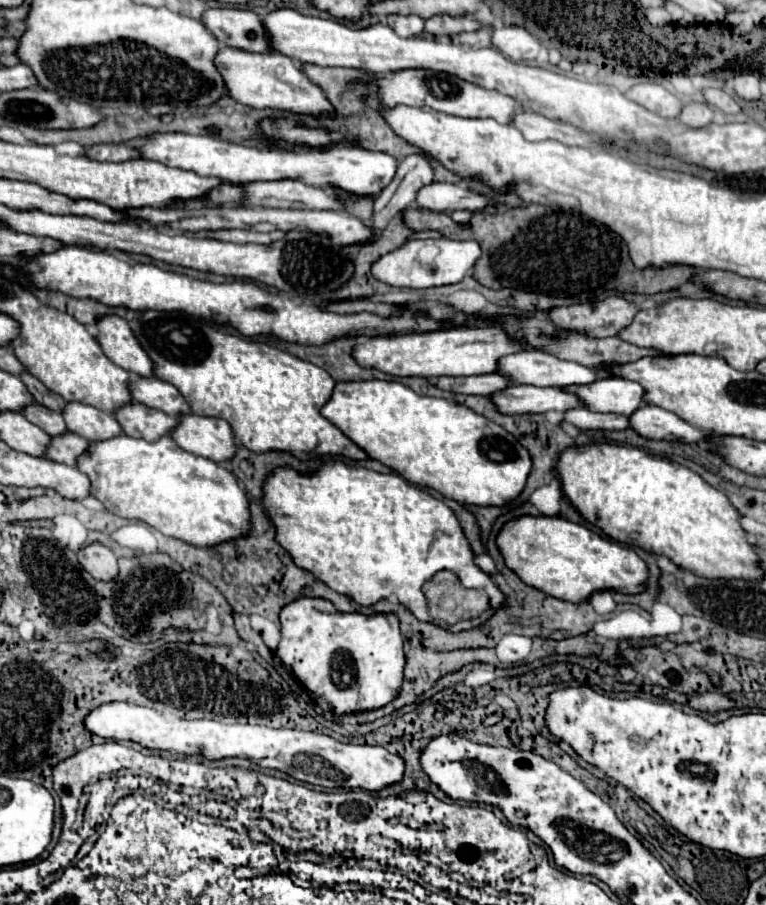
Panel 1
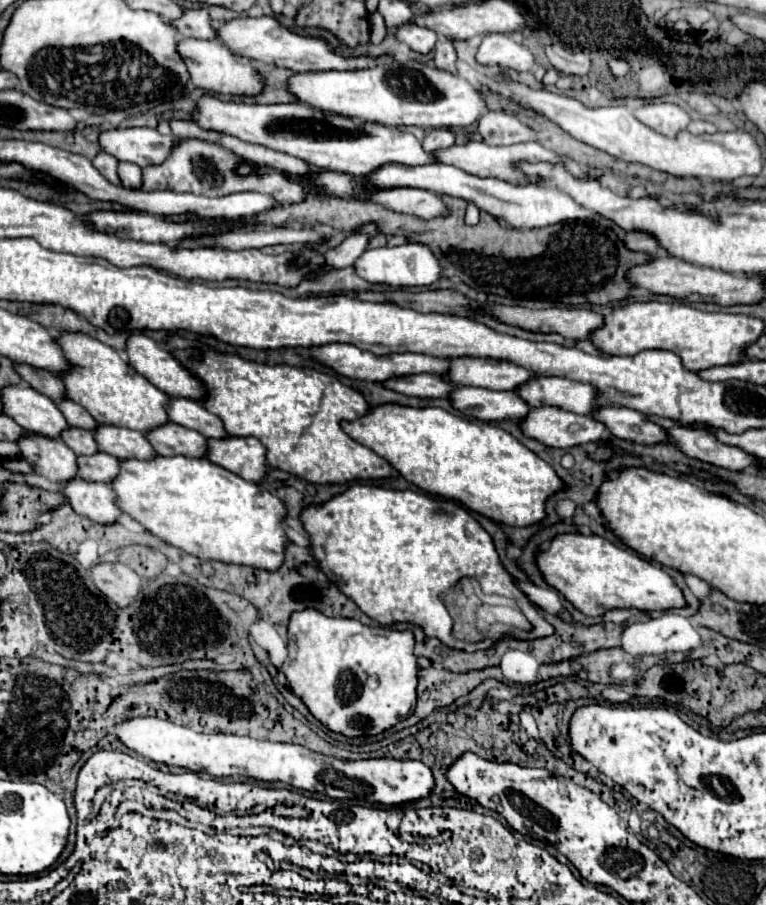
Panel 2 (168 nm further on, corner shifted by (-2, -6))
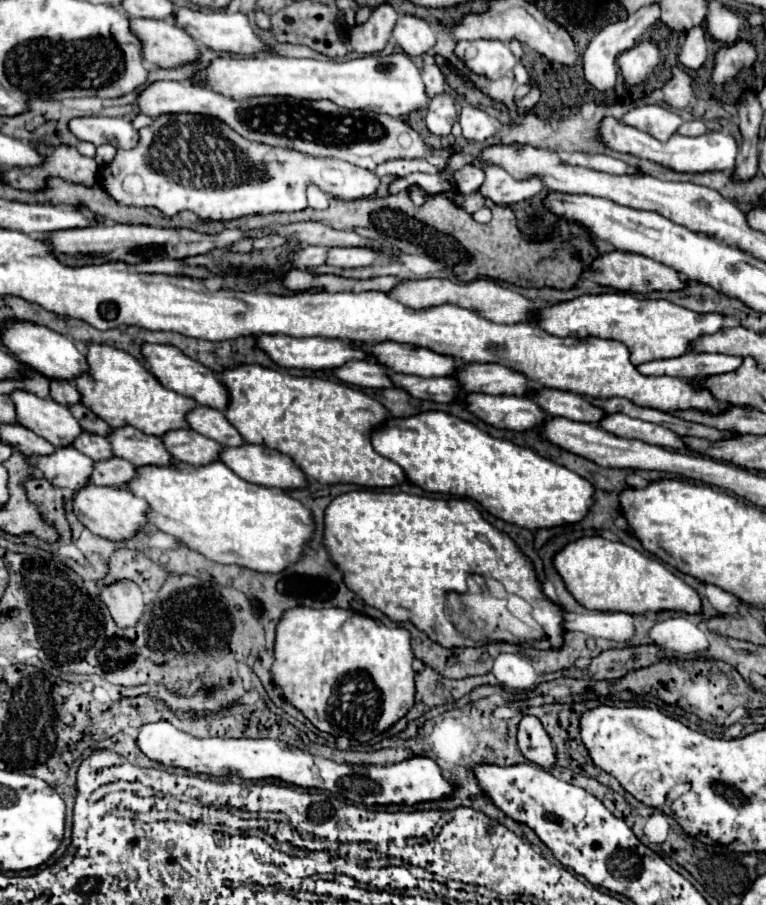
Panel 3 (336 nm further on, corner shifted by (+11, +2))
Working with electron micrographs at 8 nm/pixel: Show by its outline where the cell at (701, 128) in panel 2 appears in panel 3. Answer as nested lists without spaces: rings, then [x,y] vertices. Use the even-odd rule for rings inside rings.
[[[694,118],[694,120],[690,120],[690,122],[684,122],[680,128],[678,128],[678,134],[682,134],[682,136],[700,136],[700,134],[704,134],[708,128],[704,126],[704,122],[702,120],[698,120],[698,118]]]

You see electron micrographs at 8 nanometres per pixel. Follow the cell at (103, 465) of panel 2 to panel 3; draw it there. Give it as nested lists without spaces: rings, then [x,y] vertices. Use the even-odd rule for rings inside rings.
[[[114,456],[112,460],[98,460],[94,462],[90,482],[98,486],[118,486],[124,488],[126,482],[134,476],[134,464],[124,458]]]

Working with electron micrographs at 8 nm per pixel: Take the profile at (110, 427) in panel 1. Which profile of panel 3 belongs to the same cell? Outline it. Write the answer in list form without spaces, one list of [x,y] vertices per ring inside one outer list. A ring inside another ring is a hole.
[[[132,426],[112,428],[112,436],[106,436],[106,440],[112,444],[114,456],[120,456],[136,466],[168,466],[174,462],[158,436],[148,436]]]

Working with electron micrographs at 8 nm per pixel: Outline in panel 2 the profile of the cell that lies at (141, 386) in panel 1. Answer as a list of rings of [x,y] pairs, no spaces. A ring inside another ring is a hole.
[[[173,398],[167,412],[175,424],[193,428],[201,432],[205,438],[229,438],[221,418],[211,414],[201,402],[189,398]]]

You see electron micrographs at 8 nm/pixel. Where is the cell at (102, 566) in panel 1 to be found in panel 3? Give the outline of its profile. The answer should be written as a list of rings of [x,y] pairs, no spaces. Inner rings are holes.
[[[116,580],[100,588],[102,602],[110,608],[118,626],[134,626],[144,612],[142,590],[132,580]]]

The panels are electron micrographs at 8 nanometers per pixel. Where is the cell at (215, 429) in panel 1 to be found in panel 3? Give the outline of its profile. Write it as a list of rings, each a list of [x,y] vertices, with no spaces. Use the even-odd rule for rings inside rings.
[[[244,442],[240,448],[222,448],[220,460],[228,464],[228,468],[232,468],[232,472],[236,472],[242,480],[252,482],[252,484],[260,484],[268,488],[302,488],[308,484],[306,474],[298,466],[294,466],[294,462],[288,456],[272,448],[266,448],[262,444]]]

